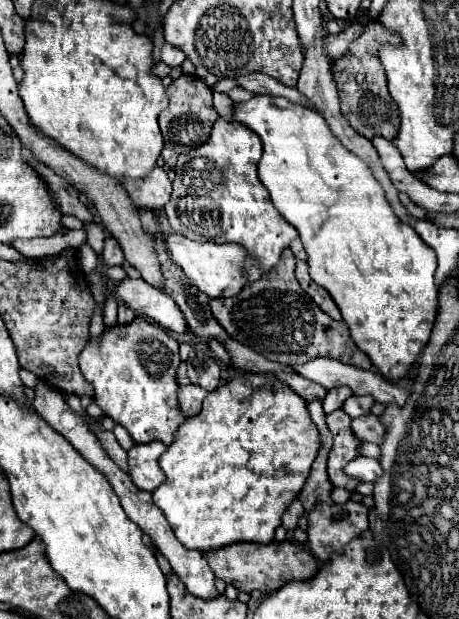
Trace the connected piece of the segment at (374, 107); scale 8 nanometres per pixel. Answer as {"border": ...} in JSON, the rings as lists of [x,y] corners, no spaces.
{"border":[[[371,21],[365,29],[365,33],[355,39],[355,43],[349,47],[347,55],[333,61],[331,73],[339,89],[339,101],[341,101],[341,113],[349,121],[349,125],[363,137],[373,139],[377,135],[383,135],[387,141],[395,141],[397,129],[399,129],[399,107],[391,99],[387,89],[387,79],[383,65],[379,61],[379,47],[381,45],[401,45],[401,37],[389,29],[385,29],[379,21]]]}

